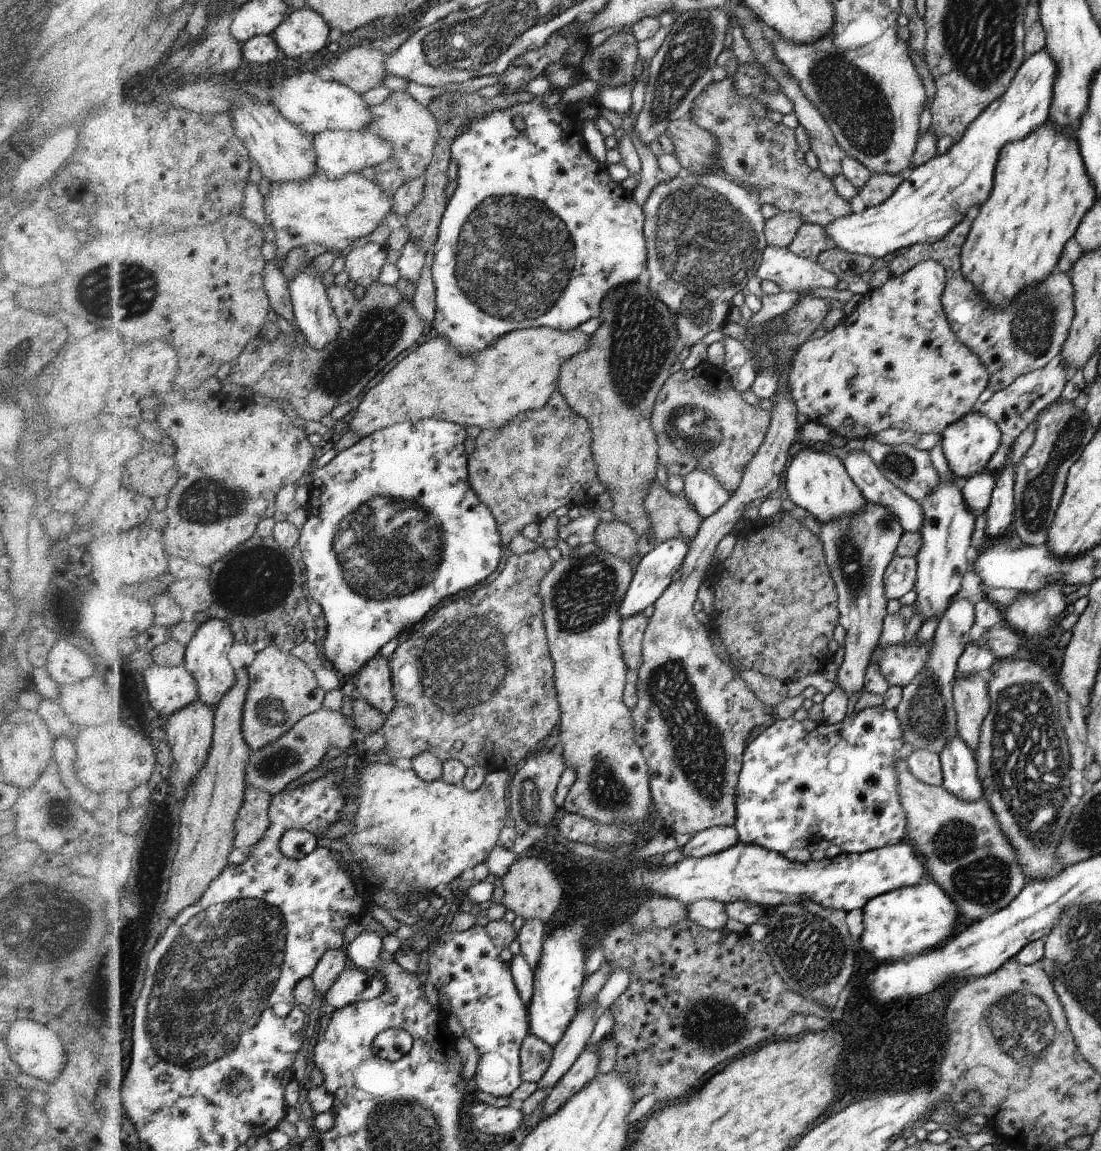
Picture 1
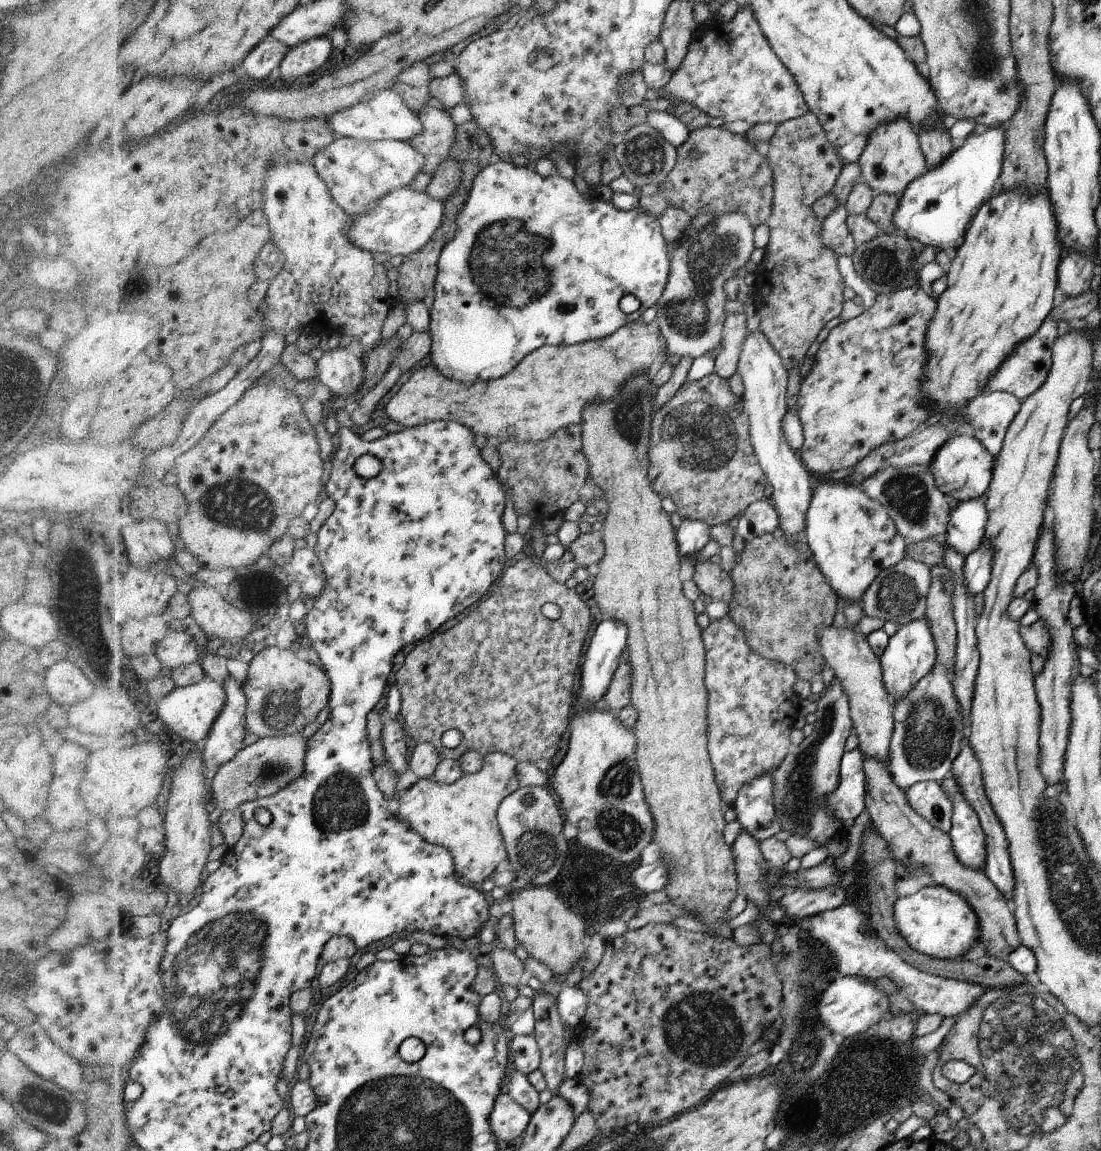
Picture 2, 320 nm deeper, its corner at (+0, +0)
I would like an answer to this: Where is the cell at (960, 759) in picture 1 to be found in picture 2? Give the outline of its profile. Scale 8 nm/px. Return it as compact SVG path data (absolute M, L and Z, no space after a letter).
M950 774L939 782L952 804L952 827L949 838L956 859L964 866L984 871L988 859L986 836L980 818L973 805L966 800L962 786L956 777Z

